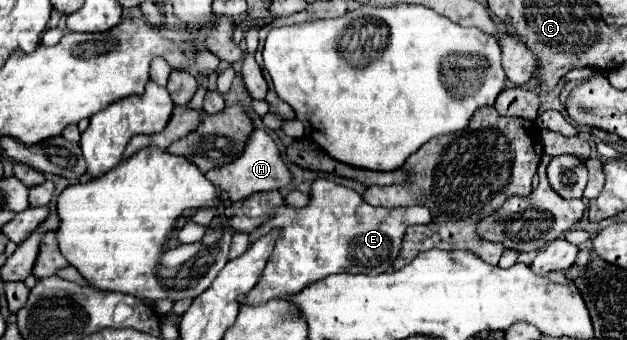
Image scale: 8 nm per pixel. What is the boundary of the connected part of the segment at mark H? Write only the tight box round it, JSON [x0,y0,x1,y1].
[205,130,293,202]

